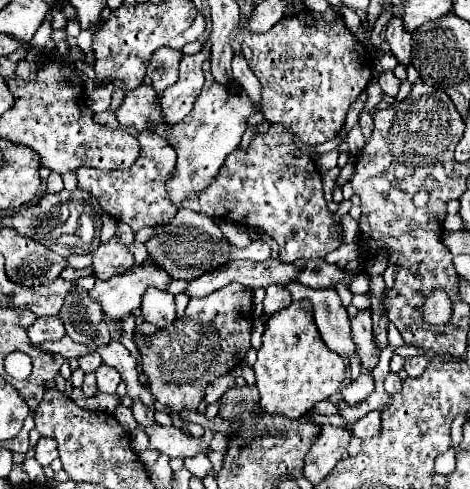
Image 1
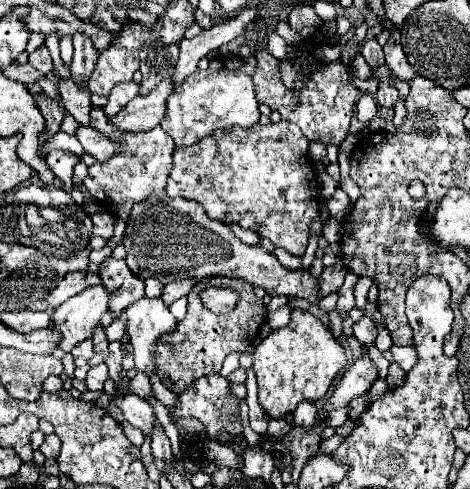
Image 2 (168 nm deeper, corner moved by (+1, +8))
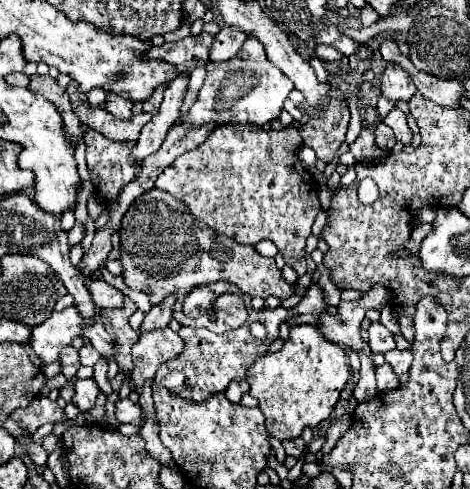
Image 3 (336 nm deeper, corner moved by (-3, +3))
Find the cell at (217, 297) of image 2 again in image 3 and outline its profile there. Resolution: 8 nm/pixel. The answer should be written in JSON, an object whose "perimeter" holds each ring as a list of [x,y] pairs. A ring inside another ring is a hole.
{"perimeter":[[[150,189],[140,195],[122,217],[120,227],[120,261],[122,261],[122,277],[130,289],[142,291],[150,297],[152,305],[158,305],[170,293],[176,295],[174,303],[174,319],[183,326],[206,328],[214,333],[228,333],[244,325],[248,313],[240,295],[222,295],[216,303],[216,321],[208,314],[197,318],[186,317],[182,313],[182,301],[186,299],[188,291],[196,285],[206,285],[212,281],[230,281],[242,293],[250,297],[278,297],[288,299],[294,293],[294,287],[288,285],[276,267],[274,259],[260,255],[254,247],[240,245],[230,241],[228,237],[208,229],[204,223],[196,221],[188,207],[184,207],[176,197],[162,189]],[[200,237],[200,239],[198,239]],[[206,241],[206,245],[204,245]]]}

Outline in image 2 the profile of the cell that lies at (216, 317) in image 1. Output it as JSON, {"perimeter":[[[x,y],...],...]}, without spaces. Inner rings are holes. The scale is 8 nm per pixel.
{"perimeter":[[[216,276],[216,282],[220,288],[236,290],[240,296],[236,308],[232,308],[228,314],[212,314],[200,300],[200,294],[188,296],[188,314],[182,322],[176,324],[174,332],[168,332],[160,336],[156,342],[156,372],[160,380],[166,384],[168,390],[176,392],[176,388],[188,388],[196,376],[210,376],[212,372],[220,372],[224,358],[230,352],[244,350],[256,336],[258,328],[266,322],[266,306],[264,302],[254,294],[252,284],[246,284],[246,280],[236,280],[230,276]]]}

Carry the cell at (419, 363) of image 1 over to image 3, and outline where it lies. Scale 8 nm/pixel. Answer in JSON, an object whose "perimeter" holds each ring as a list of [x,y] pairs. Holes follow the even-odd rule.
{"perimeter":[[[394,349],[394,351],[388,351],[384,355],[384,359],[386,359],[386,363],[392,365],[392,369],[396,371],[396,375],[404,375],[410,369],[410,365],[412,365],[412,353],[410,351],[398,351],[398,349]]]}

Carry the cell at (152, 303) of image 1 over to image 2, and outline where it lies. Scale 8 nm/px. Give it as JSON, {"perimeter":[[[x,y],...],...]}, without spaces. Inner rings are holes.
{"perimeter":[[[142,296],[140,300],[136,300],[136,304],[130,304],[128,310],[128,324],[126,324],[126,330],[130,334],[130,344],[134,348],[134,362],[136,362],[136,370],[138,372],[144,372],[150,376],[150,382],[152,382],[152,390],[156,394],[156,398],[166,406],[166,408],[172,408],[172,392],[160,382],[160,378],[156,376],[156,364],[152,360],[152,352],[154,352],[154,342],[158,340],[160,334],[164,332],[172,332],[174,326],[176,326],[176,318],[170,314],[170,308],[168,304],[164,304],[164,300],[160,300],[160,296],[156,298],[148,298],[148,296]]]}

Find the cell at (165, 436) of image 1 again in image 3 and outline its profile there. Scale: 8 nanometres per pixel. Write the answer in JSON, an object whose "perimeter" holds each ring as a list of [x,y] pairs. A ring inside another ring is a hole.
{"perimeter":[[[120,399],[120,401],[116,401],[116,411],[114,411],[114,415],[116,415],[116,419],[120,421],[120,423],[132,423],[132,425],[140,425],[140,405],[136,403],[132,403],[130,399]]]}

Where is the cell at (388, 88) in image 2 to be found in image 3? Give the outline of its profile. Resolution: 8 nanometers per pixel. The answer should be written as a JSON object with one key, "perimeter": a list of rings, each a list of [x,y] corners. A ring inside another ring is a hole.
{"perimeter":[[[394,107],[394,109],[388,113],[388,117],[384,119],[384,123],[394,131],[396,141],[400,141],[400,143],[404,143],[404,145],[410,145],[410,141],[412,141],[412,131],[410,131],[410,127],[408,127],[408,123],[406,123],[406,115],[404,115],[400,109]]]}

